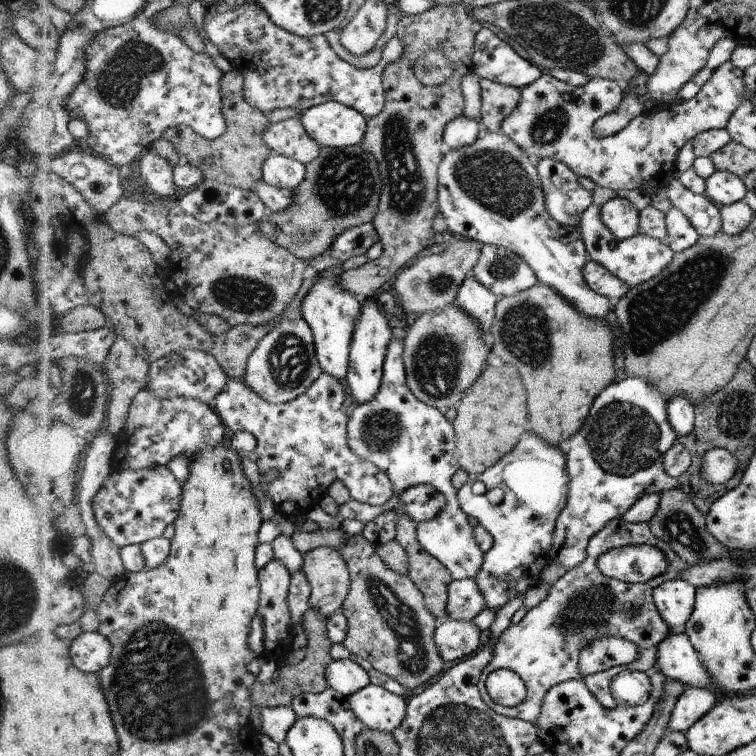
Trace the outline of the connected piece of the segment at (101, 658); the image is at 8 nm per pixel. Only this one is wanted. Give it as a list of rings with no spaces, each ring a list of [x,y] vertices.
[[[98,630],[83,633],[72,646],[76,666],[84,672],[102,672],[111,664],[114,646]]]

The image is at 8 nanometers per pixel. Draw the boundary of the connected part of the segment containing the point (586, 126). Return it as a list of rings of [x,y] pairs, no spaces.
[[[728,60],[714,70],[711,78],[691,100],[675,102],[668,110],[658,108],[654,114],[643,112],[617,134],[596,137],[594,125],[608,113],[616,111],[623,102],[622,84],[611,79],[590,79],[584,86],[575,87],[545,73],[521,90],[518,105],[507,118],[504,118],[500,132],[524,150],[534,163],[540,159],[552,158],[574,170],[577,176],[592,179],[597,187],[605,187],[616,192],[640,188],[646,194],[655,194],[676,178],[676,160],[684,144],[695,139],[700,132],[727,128],[732,114],[747,98],[747,86],[743,82],[743,77],[744,71],[735,68]]]

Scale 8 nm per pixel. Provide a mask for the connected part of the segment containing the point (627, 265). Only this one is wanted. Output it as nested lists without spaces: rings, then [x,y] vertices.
[[[593,205],[584,212],[579,230],[586,244],[590,261],[603,265],[630,288],[639,286],[662,274],[674,259],[675,252],[670,246],[665,241],[655,240],[654,237],[640,234],[624,241],[618,240],[615,234],[604,225],[601,208],[598,205]]]

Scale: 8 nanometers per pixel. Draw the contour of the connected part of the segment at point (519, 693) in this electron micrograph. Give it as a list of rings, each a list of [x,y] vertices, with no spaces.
[[[507,669],[493,671],[485,681],[488,695],[502,707],[519,706],[527,696],[523,679]]]

